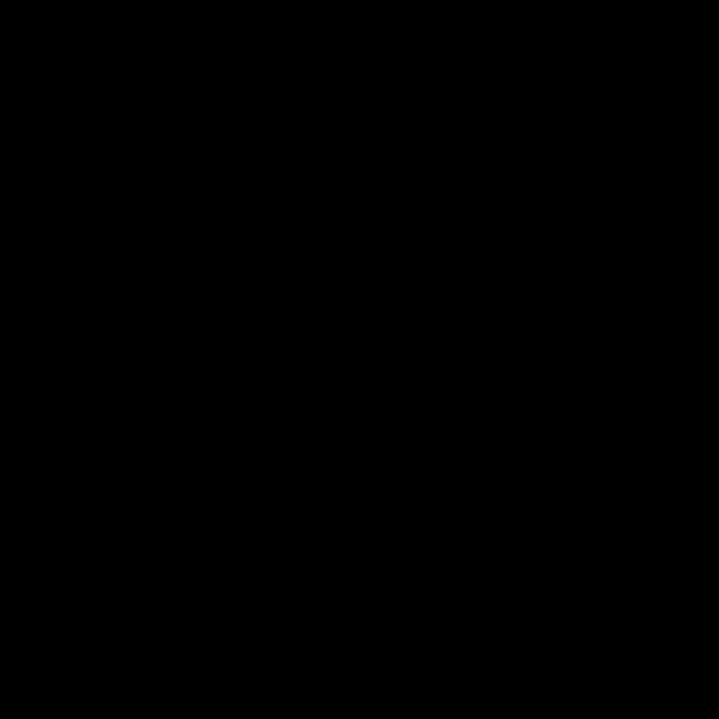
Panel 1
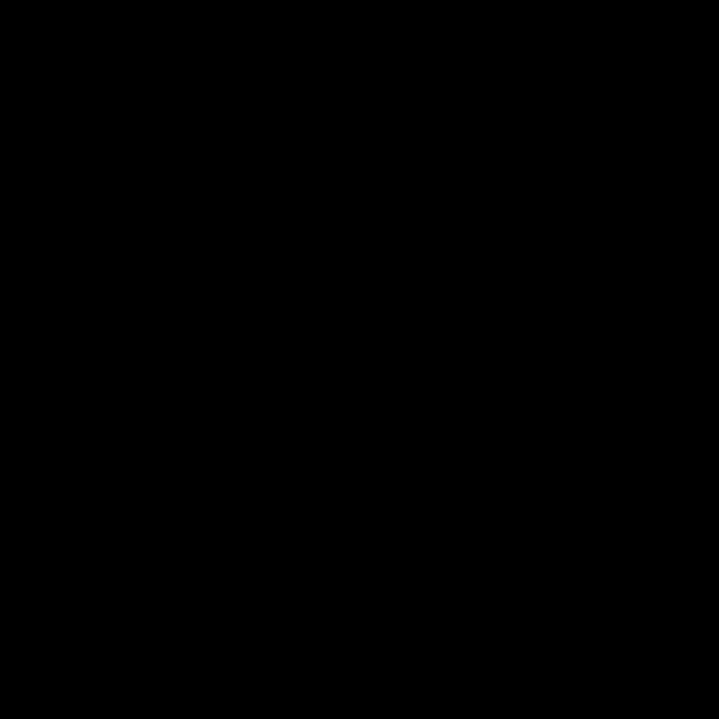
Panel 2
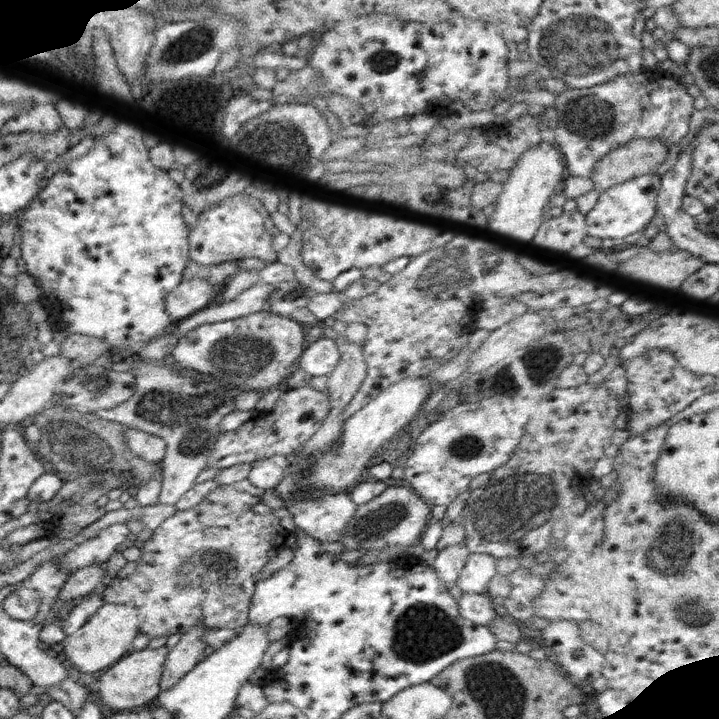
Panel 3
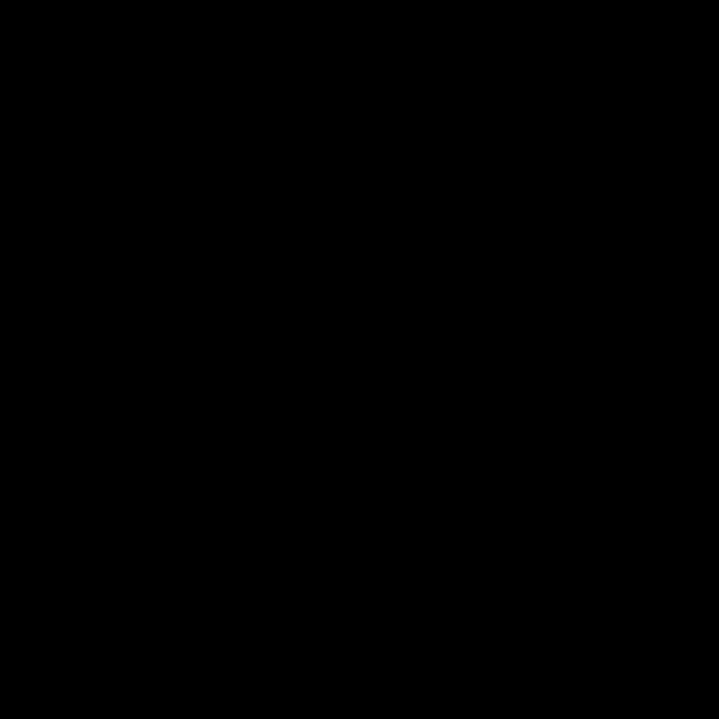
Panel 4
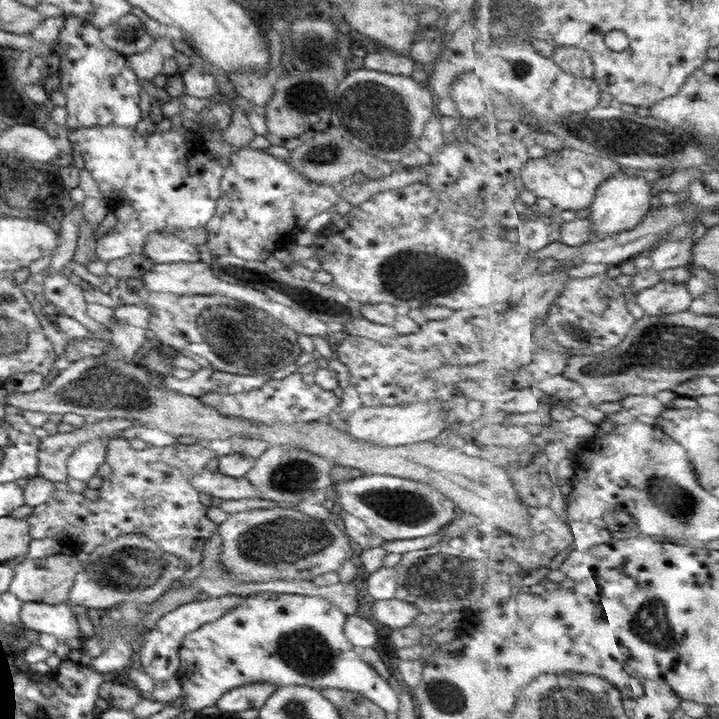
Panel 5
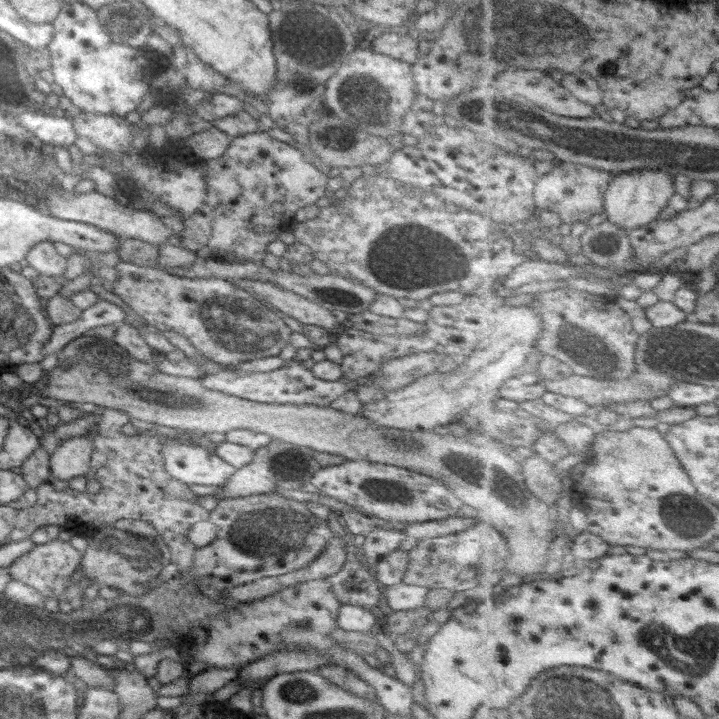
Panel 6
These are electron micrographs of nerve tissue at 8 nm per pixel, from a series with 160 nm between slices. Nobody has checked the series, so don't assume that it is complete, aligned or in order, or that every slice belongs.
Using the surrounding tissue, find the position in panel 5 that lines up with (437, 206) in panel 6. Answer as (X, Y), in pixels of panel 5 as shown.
(441, 218)

